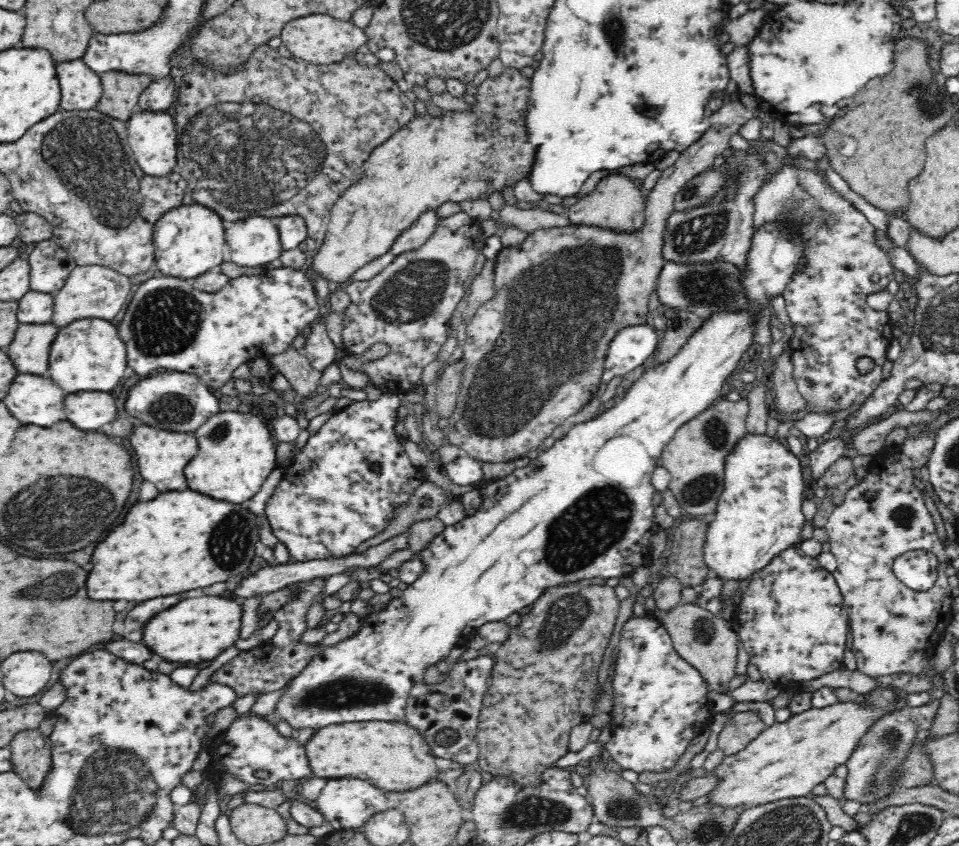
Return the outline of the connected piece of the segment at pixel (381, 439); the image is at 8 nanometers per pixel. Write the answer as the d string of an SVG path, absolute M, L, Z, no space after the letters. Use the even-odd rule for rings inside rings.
M394 393L382 394L382 396L375 401L353 401L347 407L338 410L320 427L319 431L315 434L310 435L305 447L296 458L294 458L288 466L282 471L283 478L280 480L280 484L276 486L274 494L266 502L267 507L265 508L266 519L270 528L284 546L289 550L289 556L291 561L304 562L306 560L324 560L324 558L342 558L342 556L349 555L355 551L357 546L360 546L366 540L374 538L377 534L380 534L383 530L386 530L390 520L394 520L393 512L396 506L404 506L408 504L412 494L422 485L427 482L426 474L422 469L416 468L411 464L409 457L406 455L404 446L402 445L403 440L399 439L394 431L394 426L397 419L397 410L400 406L401 400L398 395ZM378 463L382 470L373 472L371 465Z

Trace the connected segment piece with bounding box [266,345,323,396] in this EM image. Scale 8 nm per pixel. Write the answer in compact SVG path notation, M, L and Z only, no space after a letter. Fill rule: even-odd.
M290 345L284 352L266 357L271 368L282 373L293 390L302 396L311 396L321 390L320 378L323 371L312 367L308 357Z

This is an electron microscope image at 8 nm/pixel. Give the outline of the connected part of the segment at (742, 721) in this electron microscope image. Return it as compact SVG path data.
M758 711L736 713L723 726L718 736L718 748L721 748L725 756L740 752L755 740L767 727Z

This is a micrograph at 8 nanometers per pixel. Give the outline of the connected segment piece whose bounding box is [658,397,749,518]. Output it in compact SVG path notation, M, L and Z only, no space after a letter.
M746 397L737 402L720 398L704 412L684 423L664 447L658 466L666 468L670 473L669 490L688 514L696 518L714 514L724 488L726 457L730 456L734 445L746 433L745 420L748 411Z

